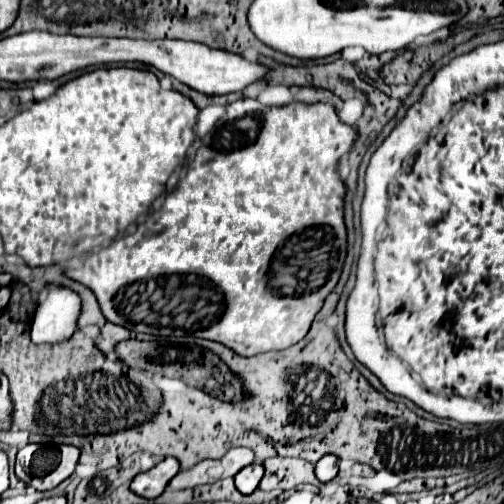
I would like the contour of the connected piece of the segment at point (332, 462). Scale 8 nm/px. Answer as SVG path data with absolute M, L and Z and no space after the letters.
M332 454L320 458L316 462L316 478L320 482L330 482L332 478L336 478L336 474L338 474L338 460L340 458L338 456L332 456Z

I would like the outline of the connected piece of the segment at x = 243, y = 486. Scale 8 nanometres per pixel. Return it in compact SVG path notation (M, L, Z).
M250 464L250 466L242 468L242 470L234 476L236 488L238 488L242 494L252 494L252 492L258 488L262 476L264 476L264 466L262 466L262 464Z

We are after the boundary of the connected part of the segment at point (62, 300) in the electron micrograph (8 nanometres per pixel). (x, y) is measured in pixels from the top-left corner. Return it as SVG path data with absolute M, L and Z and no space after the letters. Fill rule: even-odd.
M46 284L46 298L38 302L32 318L32 342L56 344L70 340L78 330L78 318L82 312L80 294L72 288Z

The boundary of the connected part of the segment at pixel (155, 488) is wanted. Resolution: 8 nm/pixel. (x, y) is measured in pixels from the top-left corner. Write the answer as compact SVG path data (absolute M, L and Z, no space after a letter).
M168 456L160 464L156 464L152 470L138 474L130 484L130 490L144 498L156 498L164 492L166 484L178 474L178 470L180 470L178 460Z

